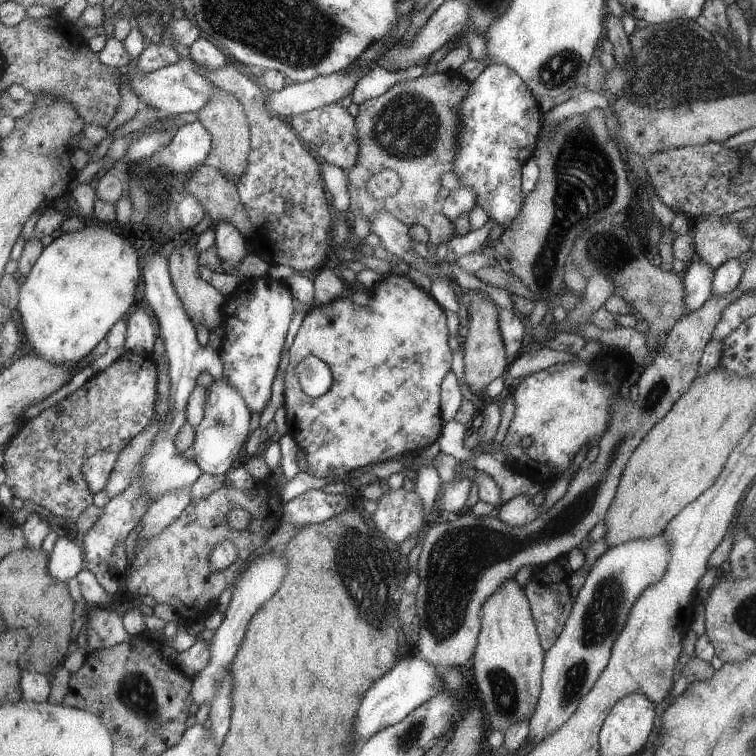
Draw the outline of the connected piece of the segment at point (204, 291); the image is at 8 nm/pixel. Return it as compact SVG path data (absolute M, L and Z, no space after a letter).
M174 235L168 244L168 271L174 291L194 325L197 323L202 324L207 330L219 327L219 322L222 321L219 316L221 316L221 307L225 302L225 296L201 278L199 275L198 253L193 248L194 245L182 245L183 238L185 236Z

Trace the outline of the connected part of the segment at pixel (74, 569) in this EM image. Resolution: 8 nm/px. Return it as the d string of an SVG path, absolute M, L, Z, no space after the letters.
M57 537L48 560L48 573L55 580L69 580L83 568L83 549L73 537Z

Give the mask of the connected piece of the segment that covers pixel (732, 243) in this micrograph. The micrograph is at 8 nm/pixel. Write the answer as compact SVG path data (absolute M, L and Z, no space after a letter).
M709 216L693 226L695 258L704 260L713 270L726 260L749 250L753 237L740 233L739 222Z

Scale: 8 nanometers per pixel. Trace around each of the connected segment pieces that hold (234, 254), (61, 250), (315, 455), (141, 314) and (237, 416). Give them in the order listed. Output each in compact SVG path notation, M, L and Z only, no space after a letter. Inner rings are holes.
M217 221L214 224L214 245L217 256L222 260L227 271L237 266L247 255L245 247L247 238L243 236L231 223Z
M84 222L81 229L61 233L42 248L31 271L21 278L14 315L21 321L23 334L31 352L51 364L69 365L80 361L95 347L133 304L139 280L139 256L131 242L105 226L91 226Z
M388 273L370 291L368 302L363 306L356 305L351 300L339 297L329 304L311 307L305 313L303 320L301 320L293 342L287 351L286 371L284 372L282 385L284 388L282 408L285 410L286 434L289 434L295 441L296 446L305 453L306 473L312 477L331 478L331 474L342 475L345 472L351 472L353 468L357 469L362 466L373 465L373 462L385 462L387 458L392 458L395 454L420 452L435 442L441 434L443 422L440 411L440 382L449 370L452 353L452 350L449 350L449 346L447 346L447 334L449 332L445 328L445 312L441 310L441 306L430 293L418 288L406 275ZM308 356L317 357L327 364L332 376L329 390L318 397L307 396L307 393L302 391L294 372L294 367Z
M141 301L137 310L127 318L125 350L132 353L151 353L157 337L156 325L151 312Z
M225 377L213 378L211 384L204 388L203 417L194 426L194 441L192 442L192 458L202 473L210 475L225 474L229 468L236 465L239 450L249 432L250 410L240 397L236 386Z

